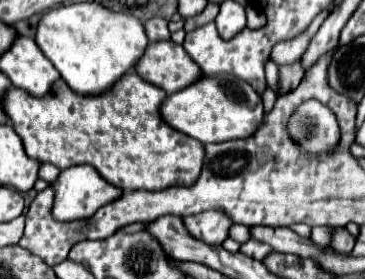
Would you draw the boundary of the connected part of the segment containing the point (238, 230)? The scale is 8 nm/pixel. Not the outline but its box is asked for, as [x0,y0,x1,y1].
[229,224,251,244]

